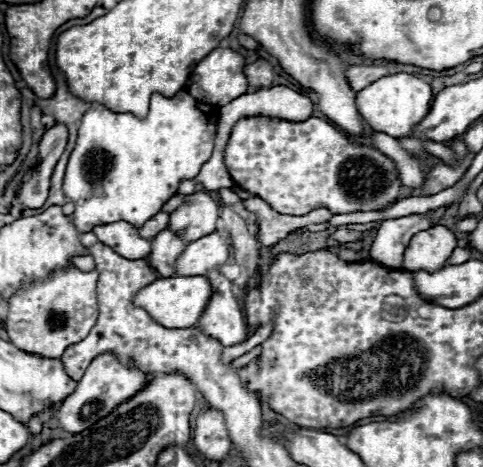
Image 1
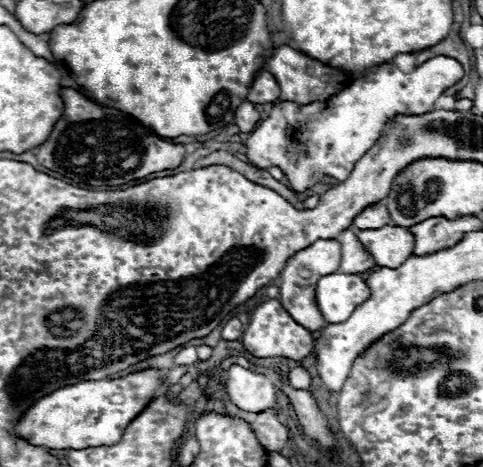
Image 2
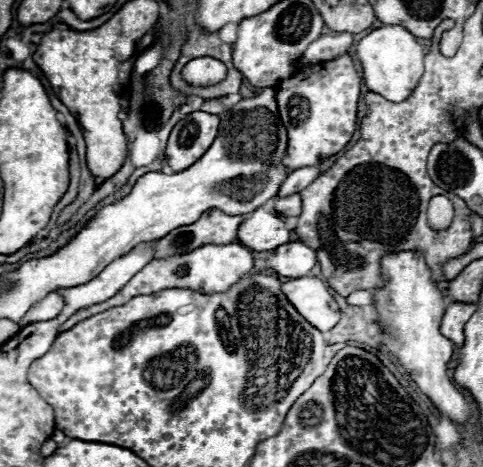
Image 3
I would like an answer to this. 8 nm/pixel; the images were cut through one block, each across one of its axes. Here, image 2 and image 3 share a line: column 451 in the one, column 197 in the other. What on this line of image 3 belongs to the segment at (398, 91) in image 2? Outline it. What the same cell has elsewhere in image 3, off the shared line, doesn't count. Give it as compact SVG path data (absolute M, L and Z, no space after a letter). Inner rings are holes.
M200 56L190 60L180 74L190 86L216 86L226 78L226 66L216 58Z

